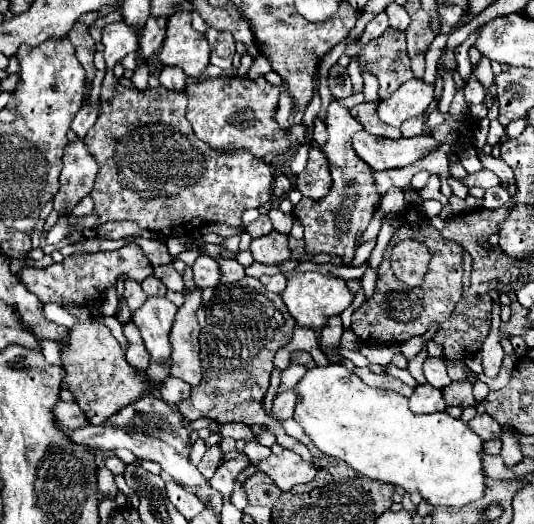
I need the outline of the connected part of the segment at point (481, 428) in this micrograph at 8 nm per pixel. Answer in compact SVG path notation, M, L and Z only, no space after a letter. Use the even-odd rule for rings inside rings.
M477 414L473 420L469 420L469 428L475 434L479 434L483 440L489 440L501 434L501 426L489 414Z

